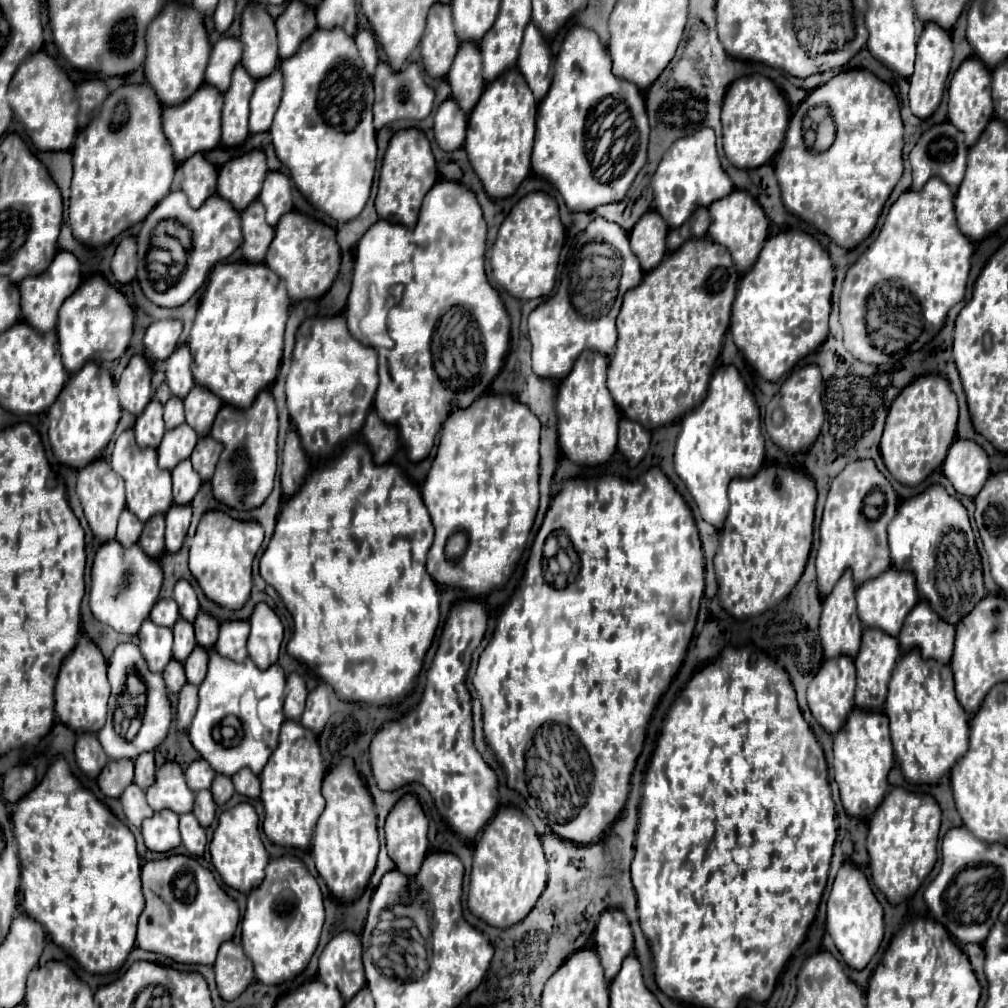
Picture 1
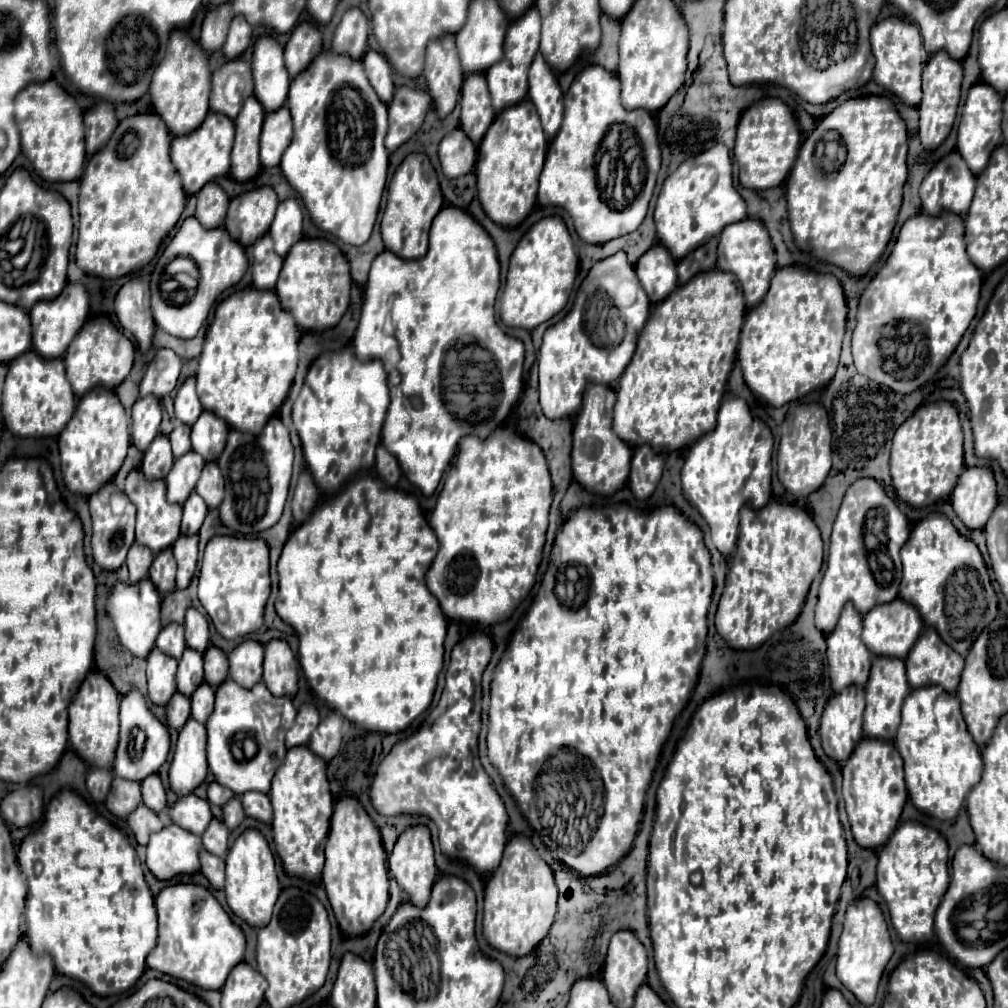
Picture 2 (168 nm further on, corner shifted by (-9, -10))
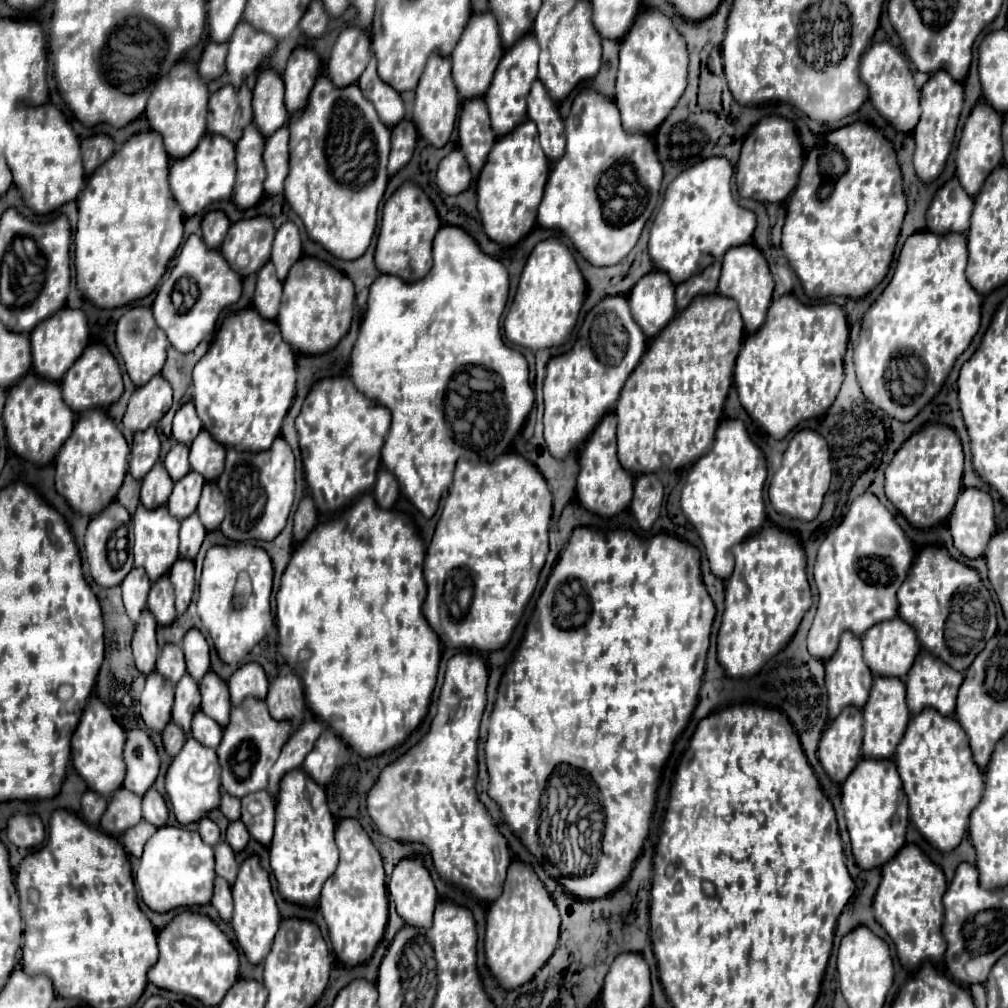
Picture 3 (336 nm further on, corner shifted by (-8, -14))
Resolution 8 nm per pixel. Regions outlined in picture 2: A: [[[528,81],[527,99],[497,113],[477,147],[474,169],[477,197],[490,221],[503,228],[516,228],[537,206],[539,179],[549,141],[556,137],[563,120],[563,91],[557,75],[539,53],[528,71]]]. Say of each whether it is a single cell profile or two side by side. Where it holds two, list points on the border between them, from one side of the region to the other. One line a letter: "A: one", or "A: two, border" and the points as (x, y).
A: two, border (527, 99), (535, 108), (540, 126), (549, 140)

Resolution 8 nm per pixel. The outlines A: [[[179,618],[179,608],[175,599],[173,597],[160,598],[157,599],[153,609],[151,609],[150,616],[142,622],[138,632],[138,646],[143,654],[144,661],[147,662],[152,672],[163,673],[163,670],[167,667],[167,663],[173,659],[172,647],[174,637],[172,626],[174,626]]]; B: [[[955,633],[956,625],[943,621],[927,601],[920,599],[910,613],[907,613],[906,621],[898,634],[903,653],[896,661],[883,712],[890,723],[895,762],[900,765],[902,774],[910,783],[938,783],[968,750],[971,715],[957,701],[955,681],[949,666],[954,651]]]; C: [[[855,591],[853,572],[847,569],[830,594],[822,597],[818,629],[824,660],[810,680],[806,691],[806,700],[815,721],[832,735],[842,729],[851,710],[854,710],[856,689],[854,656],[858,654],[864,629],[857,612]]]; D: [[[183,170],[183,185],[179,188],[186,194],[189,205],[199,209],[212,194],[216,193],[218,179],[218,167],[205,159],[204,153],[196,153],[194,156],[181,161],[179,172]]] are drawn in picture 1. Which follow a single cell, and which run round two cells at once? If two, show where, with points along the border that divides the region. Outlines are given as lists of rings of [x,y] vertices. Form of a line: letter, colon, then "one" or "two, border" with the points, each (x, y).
A: two, border (148, 618), (158, 625), (171, 628)
B: two, border (903, 652), (916, 647), (925, 658), (938, 659), (948, 665)
C: two, border (853, 657), (841, 654), (824, 659)
D: one

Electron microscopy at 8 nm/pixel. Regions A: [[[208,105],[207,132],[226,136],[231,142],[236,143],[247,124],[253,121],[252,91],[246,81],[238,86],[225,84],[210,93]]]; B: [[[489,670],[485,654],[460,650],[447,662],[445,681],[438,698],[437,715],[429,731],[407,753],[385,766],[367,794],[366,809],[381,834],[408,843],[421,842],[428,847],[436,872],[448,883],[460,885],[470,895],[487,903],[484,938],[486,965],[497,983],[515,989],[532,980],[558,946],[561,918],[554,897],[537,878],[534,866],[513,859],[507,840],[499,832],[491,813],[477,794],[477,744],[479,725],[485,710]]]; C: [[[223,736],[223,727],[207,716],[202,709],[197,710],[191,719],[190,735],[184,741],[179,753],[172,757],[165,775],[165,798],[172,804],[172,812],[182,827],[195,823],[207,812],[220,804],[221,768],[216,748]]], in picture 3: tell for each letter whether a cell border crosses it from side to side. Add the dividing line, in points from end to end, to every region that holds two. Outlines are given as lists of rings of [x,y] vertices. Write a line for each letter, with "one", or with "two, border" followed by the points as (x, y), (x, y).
A: one
B: two, border (513, 859), (507, 866), (501, 891), (487, 904)
C: two, border (189, 735), (202, 743), (215, 749)

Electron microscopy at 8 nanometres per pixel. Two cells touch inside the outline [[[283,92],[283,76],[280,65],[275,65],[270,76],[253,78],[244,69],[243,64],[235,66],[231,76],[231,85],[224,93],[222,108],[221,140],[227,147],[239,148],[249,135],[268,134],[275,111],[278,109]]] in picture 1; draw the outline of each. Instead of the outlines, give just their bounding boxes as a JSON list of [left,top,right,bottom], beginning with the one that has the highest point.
[[221,64,256,148],[250,65,283,135]]

